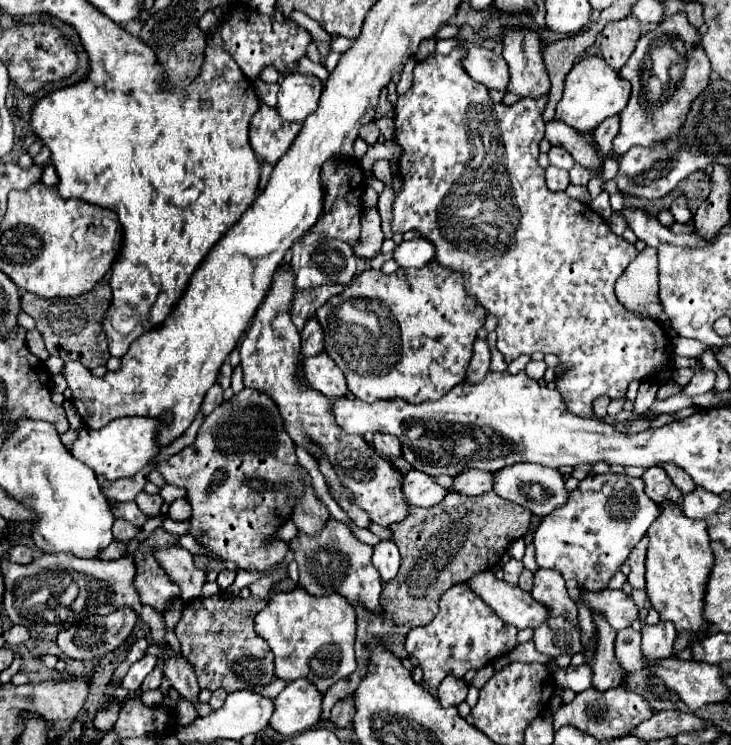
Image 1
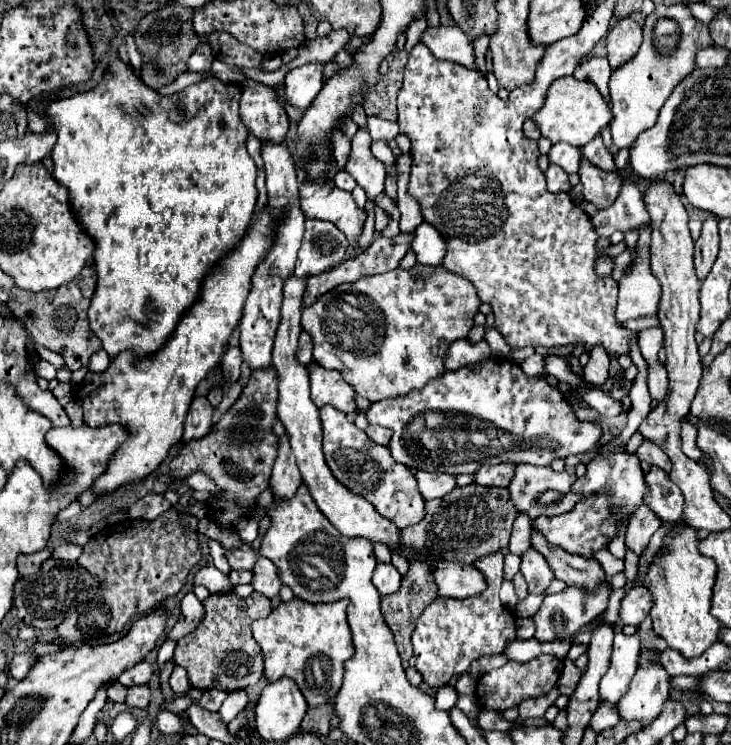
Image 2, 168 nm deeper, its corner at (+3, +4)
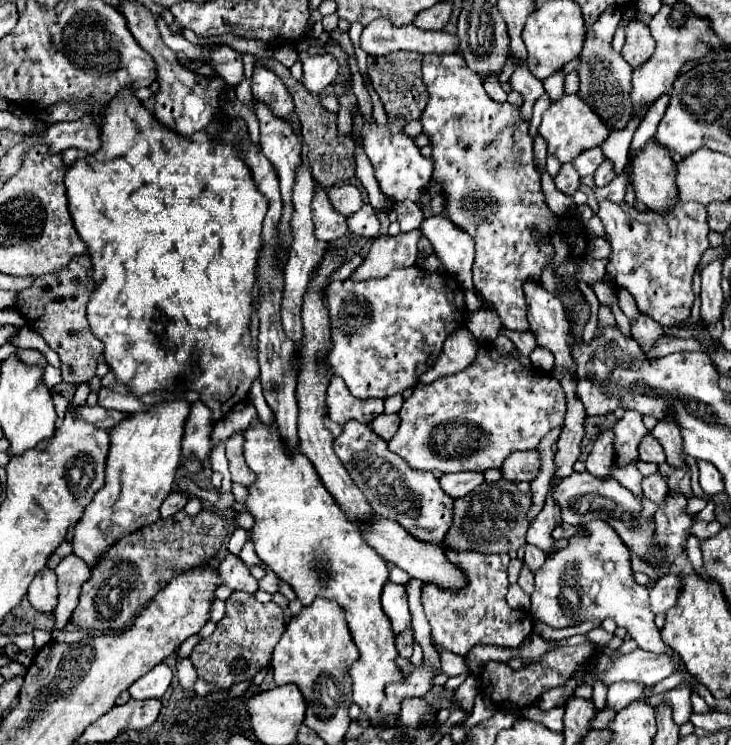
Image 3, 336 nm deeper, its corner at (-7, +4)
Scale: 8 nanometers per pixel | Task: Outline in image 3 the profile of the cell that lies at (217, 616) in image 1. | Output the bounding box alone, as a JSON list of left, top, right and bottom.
[190,592,284,690]

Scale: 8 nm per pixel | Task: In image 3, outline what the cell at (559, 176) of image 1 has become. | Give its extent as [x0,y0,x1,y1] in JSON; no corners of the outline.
[554,164,580,196]

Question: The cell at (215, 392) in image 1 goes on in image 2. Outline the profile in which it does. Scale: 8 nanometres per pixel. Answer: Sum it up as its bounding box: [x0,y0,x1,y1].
[182,398,212,444]

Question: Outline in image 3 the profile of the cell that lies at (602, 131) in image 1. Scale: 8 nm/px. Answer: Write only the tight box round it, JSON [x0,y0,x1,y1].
[594,158,616,188]

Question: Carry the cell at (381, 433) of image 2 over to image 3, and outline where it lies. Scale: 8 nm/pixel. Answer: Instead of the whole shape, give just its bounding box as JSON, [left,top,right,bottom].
[370,414,400,440]

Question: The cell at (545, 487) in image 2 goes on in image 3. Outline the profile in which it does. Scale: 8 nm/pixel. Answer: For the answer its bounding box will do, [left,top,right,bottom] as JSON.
[552,472,654,560]

